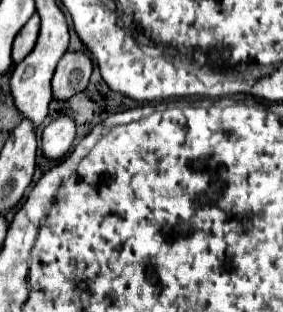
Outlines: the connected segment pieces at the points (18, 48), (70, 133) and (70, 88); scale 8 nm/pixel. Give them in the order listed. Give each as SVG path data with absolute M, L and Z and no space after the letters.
M35 13L15 37L15 43L13 43L13 63L15 65L21 63L27 53L31 53L31 49L35 47L37 35L39 35L39 17Z
M61 115L55 121L51 121L41 135L41 151L43 157L51 161L59 161L67 155L71 149L71 143L75 139L75 123L71 117Z
M65 53L51 79L55 101L67 101L87 89L91 77L91 59L85 53Z

